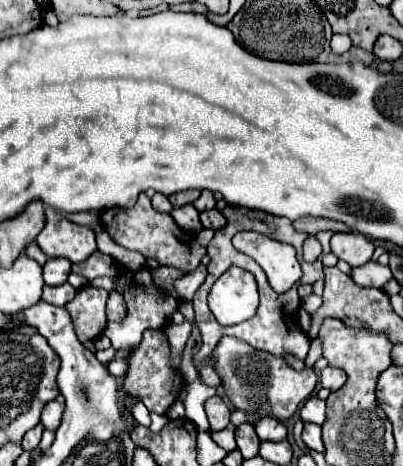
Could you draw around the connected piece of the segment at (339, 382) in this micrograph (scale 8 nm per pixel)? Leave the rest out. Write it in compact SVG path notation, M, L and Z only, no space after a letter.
M327 367L321 371L321 385L329 391L337 391L343 387L343 383L347 381L347 375L345 371L341 369L335 369L335 367Z

